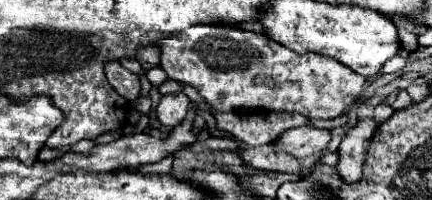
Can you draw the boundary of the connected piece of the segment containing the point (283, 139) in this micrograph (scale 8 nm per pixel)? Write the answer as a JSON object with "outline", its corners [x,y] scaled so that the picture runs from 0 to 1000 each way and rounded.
{"outline":[[[685,635],[671,655],[657,655],[634,705],[634,755],[667,765],[685,795],[722,785],[750,765],[755,725],[764,715],[764,655],[759,645],[731,645],[731,635]]]}

